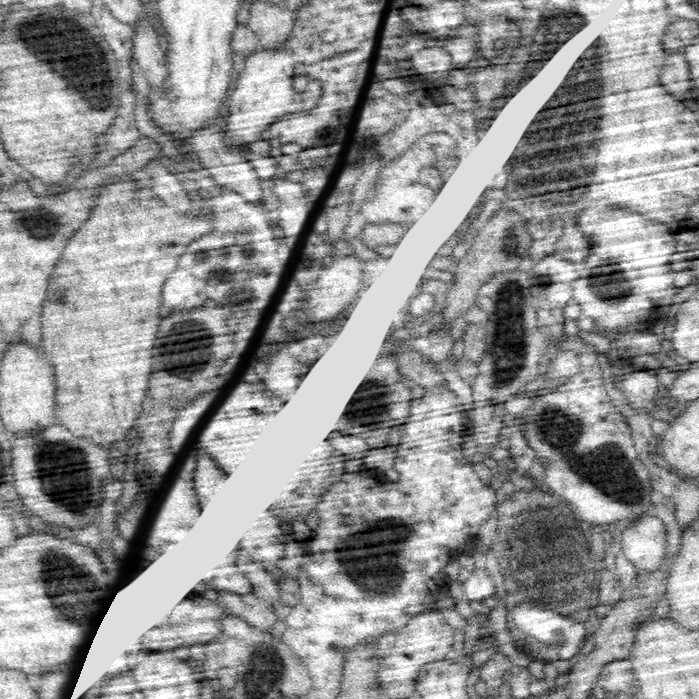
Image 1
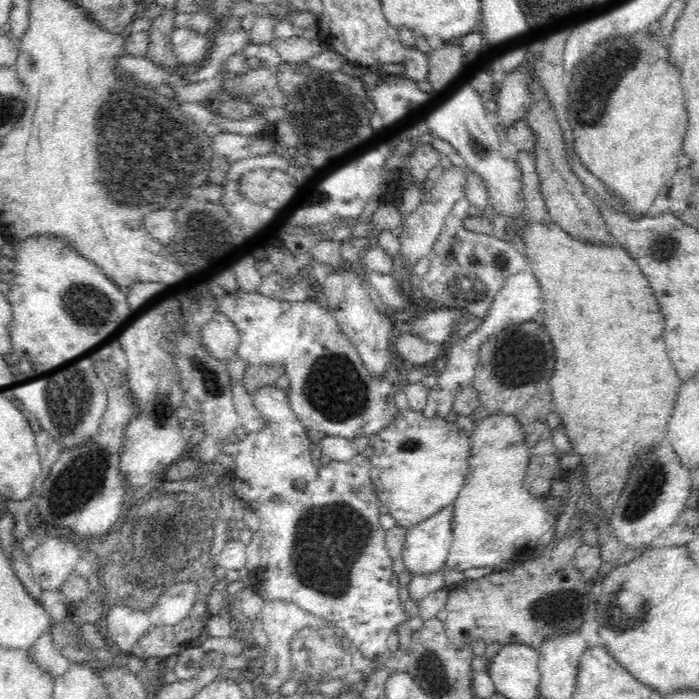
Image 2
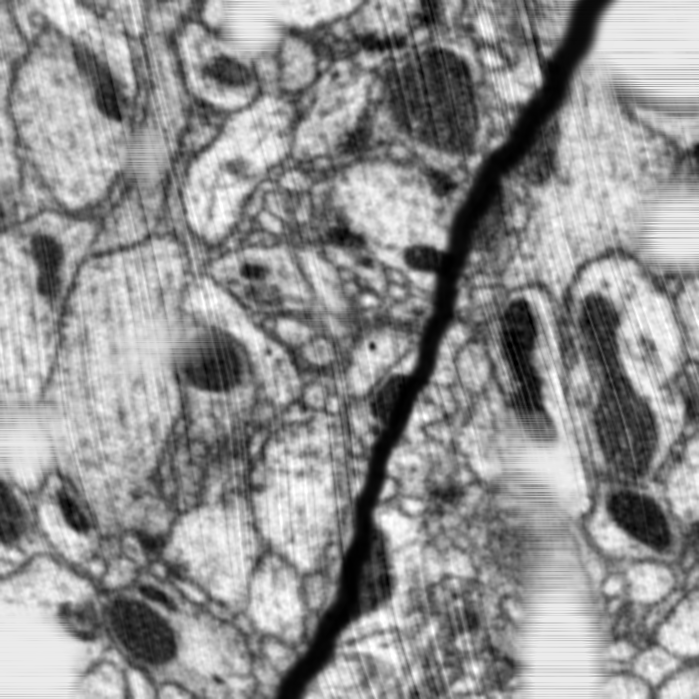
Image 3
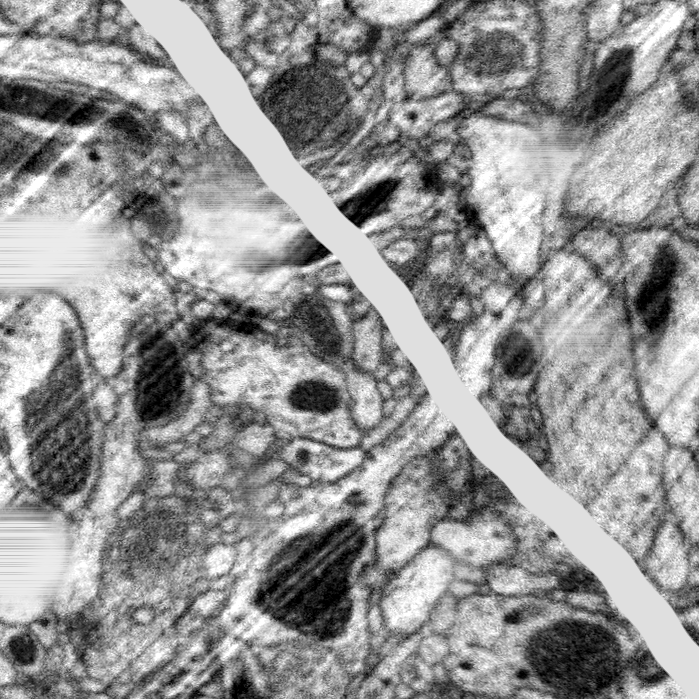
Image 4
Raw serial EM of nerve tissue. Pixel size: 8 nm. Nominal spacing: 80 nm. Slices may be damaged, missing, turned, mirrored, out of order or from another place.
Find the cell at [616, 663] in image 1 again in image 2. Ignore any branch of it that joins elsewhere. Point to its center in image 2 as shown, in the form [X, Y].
[79, 691]

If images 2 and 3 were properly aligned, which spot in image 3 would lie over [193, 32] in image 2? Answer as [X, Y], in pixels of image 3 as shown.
[552, 40]

